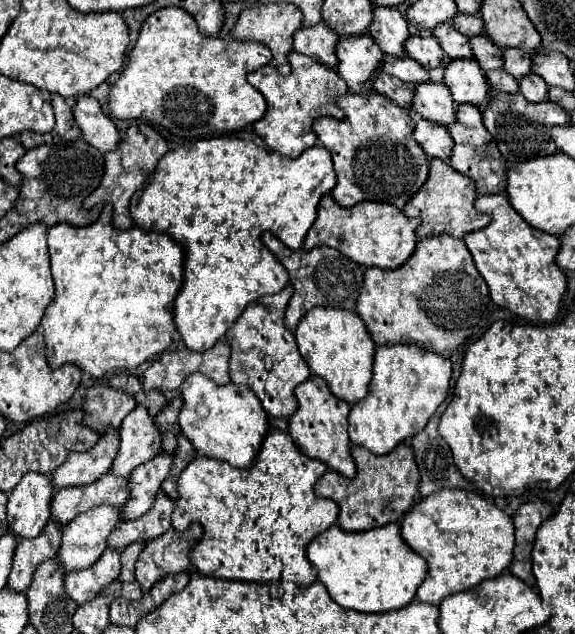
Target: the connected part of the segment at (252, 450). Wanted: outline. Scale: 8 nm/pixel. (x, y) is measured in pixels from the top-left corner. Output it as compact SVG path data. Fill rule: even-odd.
M191 373L183 385L183 409L179 427L199 455L215 457L233 467L251 467L263 437L267 435L267 413L247 385L215 385L201 373Z

